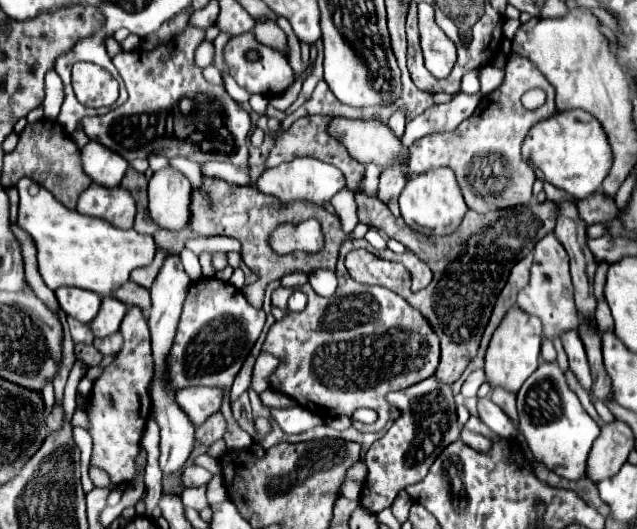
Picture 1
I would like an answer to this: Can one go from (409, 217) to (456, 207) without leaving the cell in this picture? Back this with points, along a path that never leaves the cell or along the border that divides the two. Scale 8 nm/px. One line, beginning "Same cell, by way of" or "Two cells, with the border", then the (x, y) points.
Same cell, by way of (443, 208)

